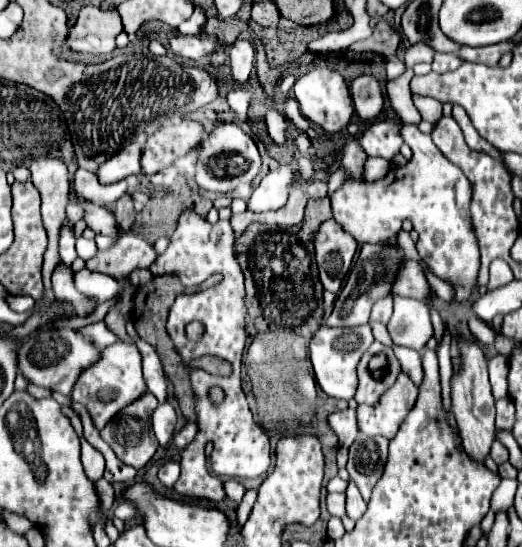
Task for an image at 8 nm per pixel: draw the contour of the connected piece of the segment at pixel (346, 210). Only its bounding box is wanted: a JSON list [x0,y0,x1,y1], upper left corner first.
[332,124,480,305]

